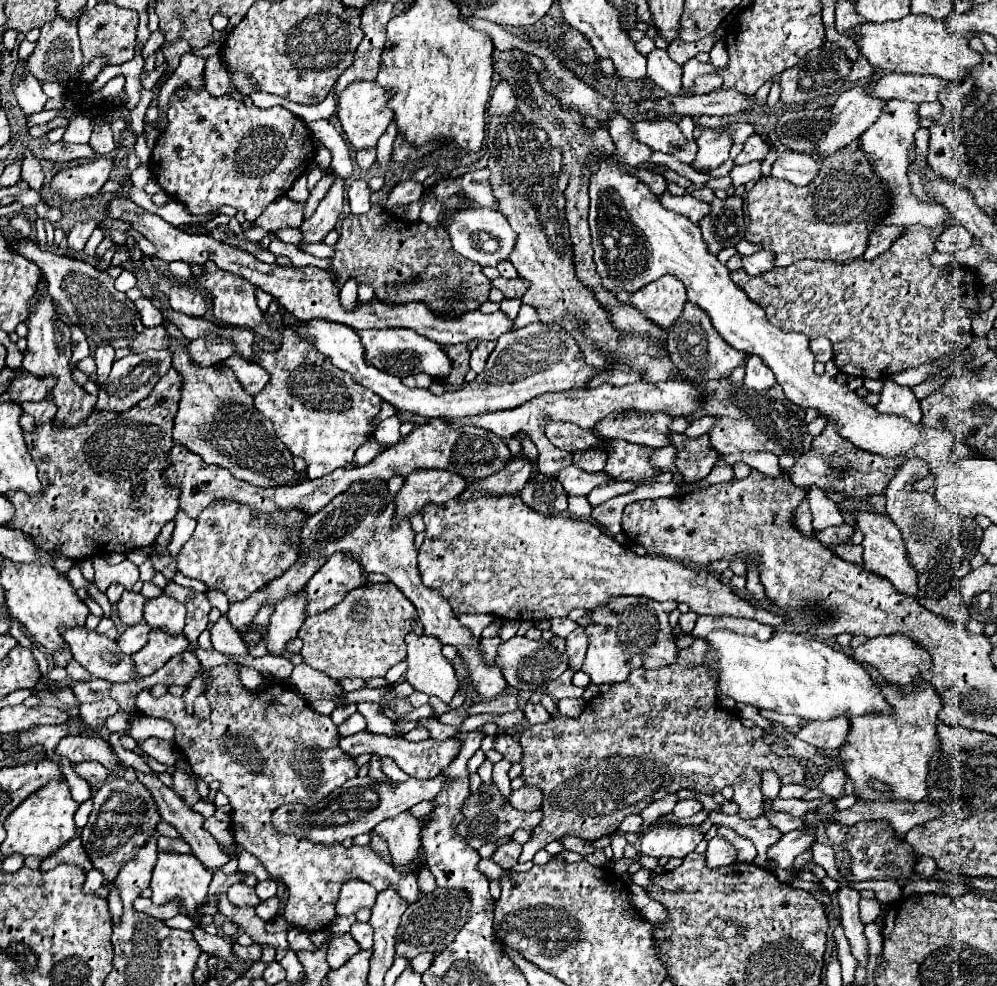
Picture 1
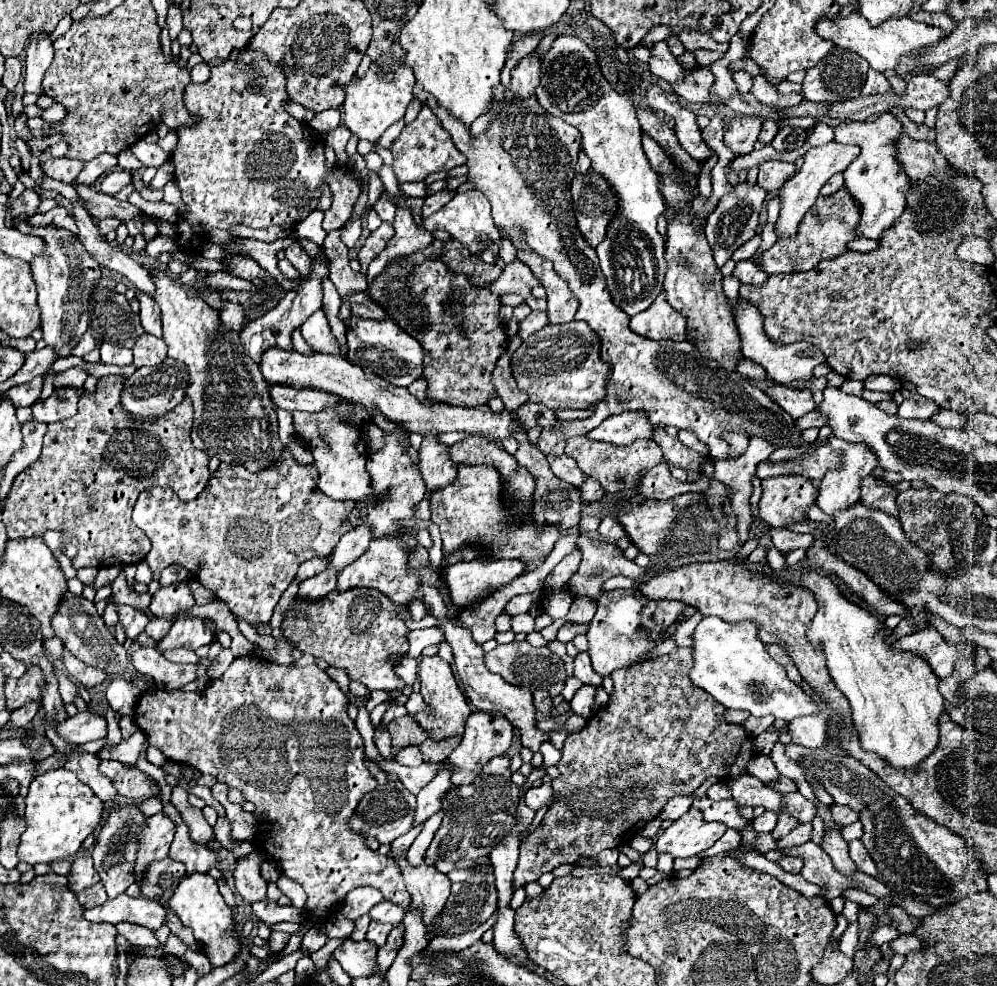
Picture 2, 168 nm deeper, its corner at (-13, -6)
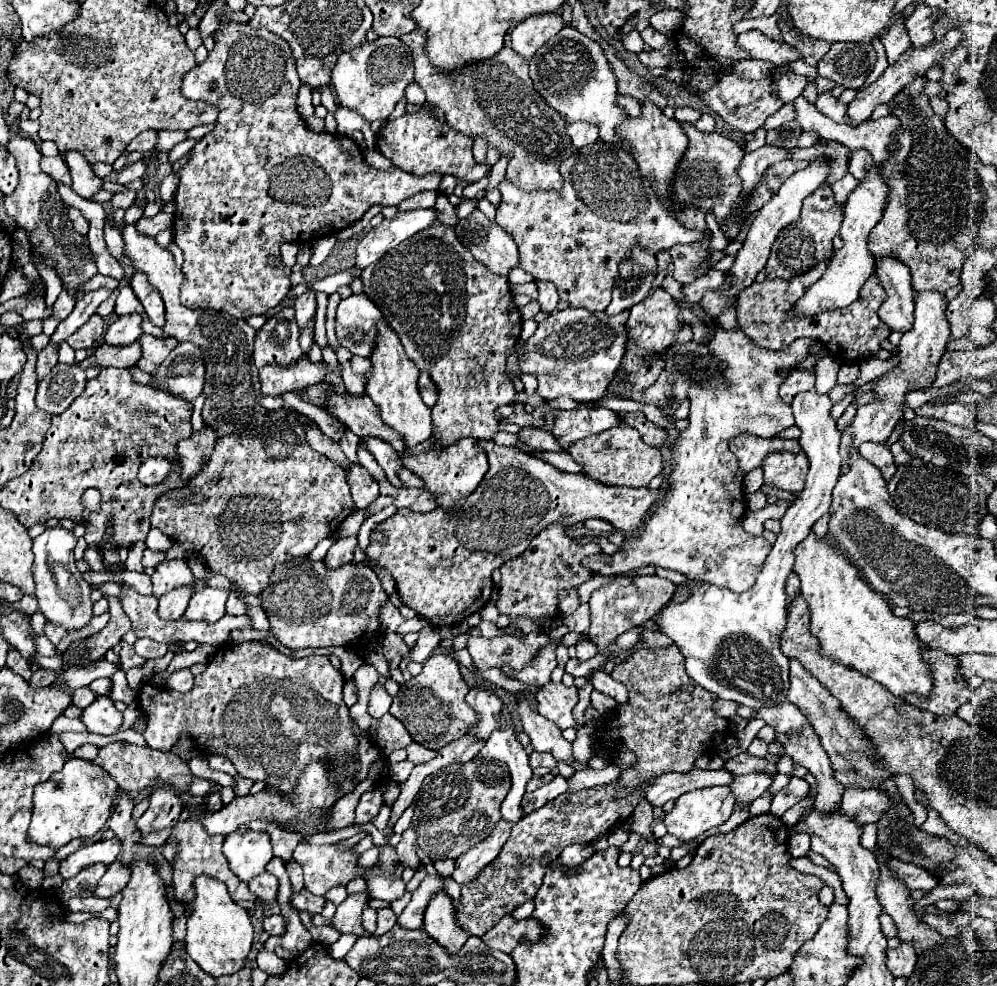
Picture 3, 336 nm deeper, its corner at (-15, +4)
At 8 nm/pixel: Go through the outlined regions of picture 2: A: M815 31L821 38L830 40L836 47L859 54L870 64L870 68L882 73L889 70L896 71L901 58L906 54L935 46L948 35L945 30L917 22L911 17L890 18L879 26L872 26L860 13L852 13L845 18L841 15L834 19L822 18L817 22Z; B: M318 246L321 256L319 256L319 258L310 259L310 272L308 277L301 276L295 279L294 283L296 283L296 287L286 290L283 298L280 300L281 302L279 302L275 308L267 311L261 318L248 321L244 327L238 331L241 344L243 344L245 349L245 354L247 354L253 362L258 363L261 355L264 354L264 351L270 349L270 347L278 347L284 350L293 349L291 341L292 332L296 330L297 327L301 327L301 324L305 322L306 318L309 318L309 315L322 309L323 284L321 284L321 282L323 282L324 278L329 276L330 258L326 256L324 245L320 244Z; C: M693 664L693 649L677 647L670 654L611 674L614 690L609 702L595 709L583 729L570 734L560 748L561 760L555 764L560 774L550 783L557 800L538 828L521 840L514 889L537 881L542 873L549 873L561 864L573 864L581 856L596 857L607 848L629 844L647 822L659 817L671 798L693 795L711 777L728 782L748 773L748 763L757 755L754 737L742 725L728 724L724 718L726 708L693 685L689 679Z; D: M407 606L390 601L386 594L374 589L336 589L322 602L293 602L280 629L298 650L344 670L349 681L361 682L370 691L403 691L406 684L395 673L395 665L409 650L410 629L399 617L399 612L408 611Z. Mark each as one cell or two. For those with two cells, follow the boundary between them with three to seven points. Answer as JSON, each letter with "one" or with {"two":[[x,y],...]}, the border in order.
{"A":"one","B":"one","C":"one","D":"one"}

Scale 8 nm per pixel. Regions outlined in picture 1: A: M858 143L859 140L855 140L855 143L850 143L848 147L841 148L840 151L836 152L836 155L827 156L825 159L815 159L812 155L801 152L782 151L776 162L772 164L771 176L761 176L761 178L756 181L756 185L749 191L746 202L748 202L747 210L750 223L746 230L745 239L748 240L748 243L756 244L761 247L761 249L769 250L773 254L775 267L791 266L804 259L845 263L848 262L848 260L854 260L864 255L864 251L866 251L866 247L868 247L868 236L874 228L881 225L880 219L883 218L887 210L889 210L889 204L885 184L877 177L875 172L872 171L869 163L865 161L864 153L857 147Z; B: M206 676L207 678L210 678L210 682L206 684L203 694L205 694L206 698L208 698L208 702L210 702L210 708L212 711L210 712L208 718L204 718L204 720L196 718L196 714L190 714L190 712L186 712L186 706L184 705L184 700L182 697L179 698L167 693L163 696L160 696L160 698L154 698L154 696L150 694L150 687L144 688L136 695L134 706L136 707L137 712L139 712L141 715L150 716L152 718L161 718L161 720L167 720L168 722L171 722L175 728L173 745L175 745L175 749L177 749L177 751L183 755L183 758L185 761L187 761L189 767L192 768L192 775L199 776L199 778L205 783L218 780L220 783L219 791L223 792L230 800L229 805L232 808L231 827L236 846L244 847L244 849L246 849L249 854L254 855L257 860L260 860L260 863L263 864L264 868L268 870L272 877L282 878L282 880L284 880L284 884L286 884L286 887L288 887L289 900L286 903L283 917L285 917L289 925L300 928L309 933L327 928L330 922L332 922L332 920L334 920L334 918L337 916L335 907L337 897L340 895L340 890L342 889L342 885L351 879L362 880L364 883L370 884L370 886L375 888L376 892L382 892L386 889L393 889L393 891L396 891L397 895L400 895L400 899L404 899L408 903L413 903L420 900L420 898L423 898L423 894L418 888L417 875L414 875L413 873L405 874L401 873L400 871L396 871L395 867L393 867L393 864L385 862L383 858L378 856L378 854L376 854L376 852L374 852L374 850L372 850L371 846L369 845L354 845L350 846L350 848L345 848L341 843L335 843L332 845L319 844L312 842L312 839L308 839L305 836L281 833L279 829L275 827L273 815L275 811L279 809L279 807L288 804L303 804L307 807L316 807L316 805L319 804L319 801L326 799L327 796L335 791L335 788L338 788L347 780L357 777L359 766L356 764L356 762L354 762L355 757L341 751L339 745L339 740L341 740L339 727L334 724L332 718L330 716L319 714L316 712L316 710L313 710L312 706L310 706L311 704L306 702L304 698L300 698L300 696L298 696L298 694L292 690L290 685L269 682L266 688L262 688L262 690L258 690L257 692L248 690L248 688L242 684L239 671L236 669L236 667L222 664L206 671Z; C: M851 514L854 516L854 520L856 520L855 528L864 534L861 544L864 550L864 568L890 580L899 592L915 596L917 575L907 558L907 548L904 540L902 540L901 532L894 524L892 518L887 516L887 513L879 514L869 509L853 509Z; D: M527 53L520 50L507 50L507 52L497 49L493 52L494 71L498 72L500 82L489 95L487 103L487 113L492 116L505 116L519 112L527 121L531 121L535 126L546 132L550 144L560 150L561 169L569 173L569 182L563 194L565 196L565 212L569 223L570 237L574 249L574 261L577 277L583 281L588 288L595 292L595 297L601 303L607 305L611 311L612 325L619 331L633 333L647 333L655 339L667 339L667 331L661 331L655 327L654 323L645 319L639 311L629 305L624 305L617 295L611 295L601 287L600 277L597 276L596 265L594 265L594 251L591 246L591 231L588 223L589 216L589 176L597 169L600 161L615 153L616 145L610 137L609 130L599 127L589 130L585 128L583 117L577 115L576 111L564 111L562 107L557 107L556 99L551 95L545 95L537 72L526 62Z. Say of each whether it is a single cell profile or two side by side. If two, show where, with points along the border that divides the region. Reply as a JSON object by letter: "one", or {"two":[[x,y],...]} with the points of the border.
{"A":{"two":[[819,159],[818,174],[806,185],[797,186],[786,179],[771,176]]},"B":"one","C":"one","D":{"two":[[500,79],[505,79],[510,83],[515,94],[517,111]]}}

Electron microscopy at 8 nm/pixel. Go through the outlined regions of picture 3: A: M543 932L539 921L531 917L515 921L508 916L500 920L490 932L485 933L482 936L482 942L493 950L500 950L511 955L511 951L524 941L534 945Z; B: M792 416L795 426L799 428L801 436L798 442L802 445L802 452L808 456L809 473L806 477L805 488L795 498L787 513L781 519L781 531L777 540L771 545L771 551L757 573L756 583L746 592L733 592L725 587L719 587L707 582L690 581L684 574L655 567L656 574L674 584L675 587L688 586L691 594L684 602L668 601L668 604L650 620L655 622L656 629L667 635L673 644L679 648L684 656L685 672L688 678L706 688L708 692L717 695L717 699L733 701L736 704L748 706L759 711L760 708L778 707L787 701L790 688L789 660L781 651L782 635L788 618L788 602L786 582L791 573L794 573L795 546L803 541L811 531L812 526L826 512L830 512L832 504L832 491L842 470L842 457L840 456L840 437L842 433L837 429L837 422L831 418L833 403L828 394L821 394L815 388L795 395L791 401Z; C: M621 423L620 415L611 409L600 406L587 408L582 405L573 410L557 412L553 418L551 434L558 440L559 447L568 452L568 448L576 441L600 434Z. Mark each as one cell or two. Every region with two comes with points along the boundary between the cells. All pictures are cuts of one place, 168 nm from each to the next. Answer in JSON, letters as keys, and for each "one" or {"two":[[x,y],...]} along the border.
{"A":"one","B":"one","C":"one"}

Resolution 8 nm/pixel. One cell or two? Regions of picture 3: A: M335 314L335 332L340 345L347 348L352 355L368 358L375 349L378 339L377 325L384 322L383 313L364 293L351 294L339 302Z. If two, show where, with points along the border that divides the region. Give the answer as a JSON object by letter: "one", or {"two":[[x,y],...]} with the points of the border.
{"A":"one"}

